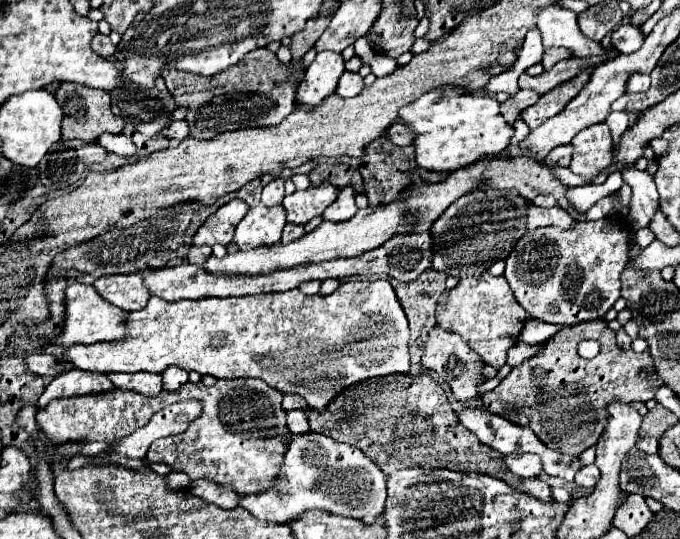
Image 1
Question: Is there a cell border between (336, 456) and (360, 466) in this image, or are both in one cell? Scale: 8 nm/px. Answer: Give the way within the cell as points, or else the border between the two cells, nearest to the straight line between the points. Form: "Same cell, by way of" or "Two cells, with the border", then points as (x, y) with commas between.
Same cell, by way of (331, 461)

